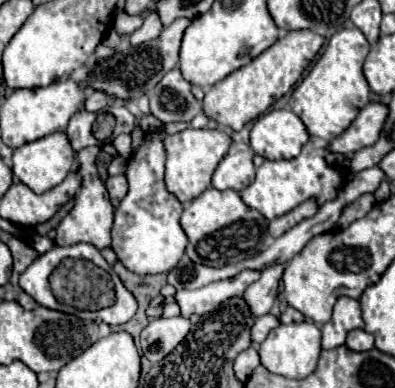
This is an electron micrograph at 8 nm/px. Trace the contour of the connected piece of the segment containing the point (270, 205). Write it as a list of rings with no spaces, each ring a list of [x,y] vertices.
[[[308,141],[302,147],[302,153],[294,159],[264,161],[256,171],[256,179],[244,191],[240,191],[240,197],[248,207],[260,211],[268,221],[272,221],[280,215],[286,215],[288,211],[292,211],[294,207],[298,207],[310,197],[314,197],[318,203],[326,203],[328,199],[334,199],[342,183],[344,183],[344,175],[340,175],[340,171],[336,171],[334,167],[326,165],[324,149],[314,149],[312,143]]]

